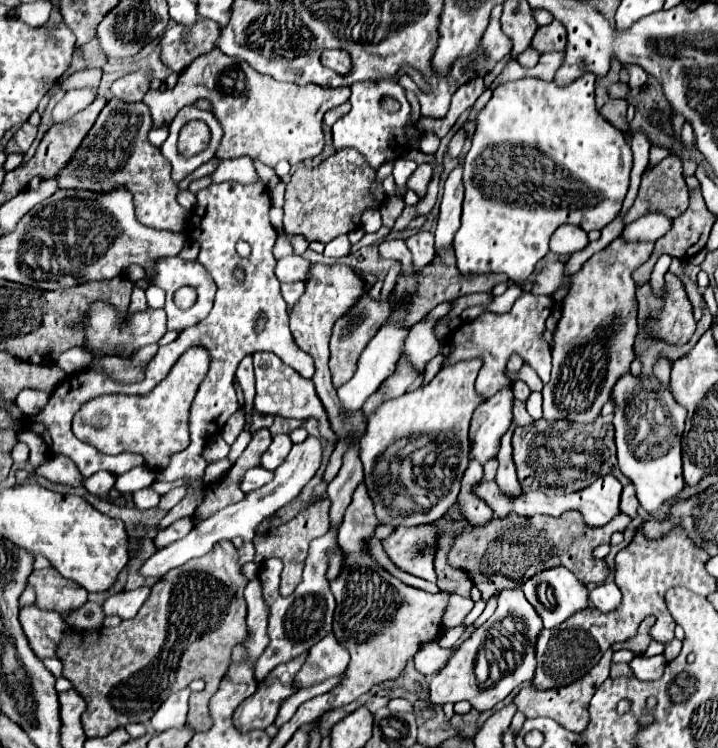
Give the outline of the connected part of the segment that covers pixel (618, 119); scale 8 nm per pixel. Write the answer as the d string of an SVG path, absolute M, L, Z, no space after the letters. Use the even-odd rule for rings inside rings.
M609 99L603 107L601 107L601 115L613 123L617 129L627 131L627 121L625 121L625 113L627 113L627 101L625 99Z

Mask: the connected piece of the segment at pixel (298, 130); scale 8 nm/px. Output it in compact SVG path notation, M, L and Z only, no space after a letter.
M217 47L197 57L179 77L173 89L149 89L143 103L151 109L153 127L171 123L171 115L185 105L193 105L197 99L209 99L213 115L223 127L223 139L217 149L219 159L251 157L269 167L275 167L281 159L297 165L309 157L315 157L323 149L323 115L349 101L349 87L321 89L321 85L291 85L273 81L269 75L261 75L251 69L249 63L221 53Z

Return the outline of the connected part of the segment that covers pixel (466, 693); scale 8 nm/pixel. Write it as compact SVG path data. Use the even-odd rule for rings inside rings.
M521 589L513 591L501 591L497 601L497 611L467 639L459 645L457 653L449 659L449 663L431 679L429 683L429 699L435 705L443 703L457 703L457 701L469 701L475 709L485 711L491 709L495 703L505 699L515 687L527 683L533 679L535 673L535 639L539 631L543 629L541 617L537 617L537 611L529 601L525 601L525 595ZM503 619L511 619L515 627L495 627L501 625ZM479 651L485 651L485 657L489 661L489 679L485 683L479 683L475 677L475 663Z

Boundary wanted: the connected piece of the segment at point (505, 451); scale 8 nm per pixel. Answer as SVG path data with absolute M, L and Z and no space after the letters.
M511 425L511 429L501 439L501 451L497 455L499 469L497 469L497 479L495 481L497 481L499 489L505 495L517 497L517 493L521 491L521 487L519 487L515 465L513 465L513 459L511 459L511 433L513 433L513 429L515 429L515 425Z

